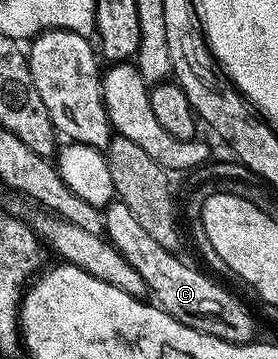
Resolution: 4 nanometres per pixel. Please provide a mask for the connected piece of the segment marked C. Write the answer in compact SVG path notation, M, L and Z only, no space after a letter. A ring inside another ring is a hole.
M119 201L109 203L102 211L104 216L104 235L113 247L138 269L145 288L152 291L151 298L170 317L182 321L190 329L198 329L210 337L218 337L231 343L251 343L257 338L256 323L248 312L248 307L240 299L235 299L224 287L219 287L208 275L203 275L196 267L183 263L179 254L166 250L146 229L142 229L138 217L126 209ZM156 298L156 299L155 299Z

